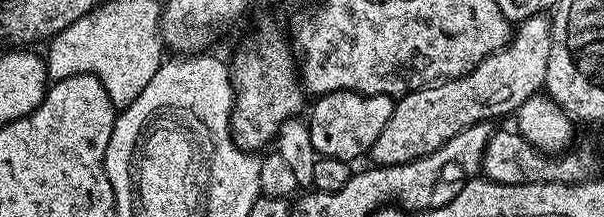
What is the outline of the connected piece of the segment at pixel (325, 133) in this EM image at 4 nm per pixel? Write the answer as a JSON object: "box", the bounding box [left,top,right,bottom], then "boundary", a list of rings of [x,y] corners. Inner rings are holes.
{"box":[309,91,392,161],"boundary":[[[334,91],[314,100],[309,126],[312,144],[320,156],[354,161],[358,155],[366,156],[391,116],[392,96],[362,95],[359,91]]]}

